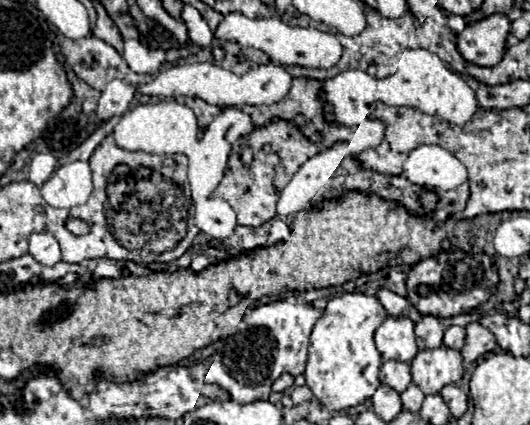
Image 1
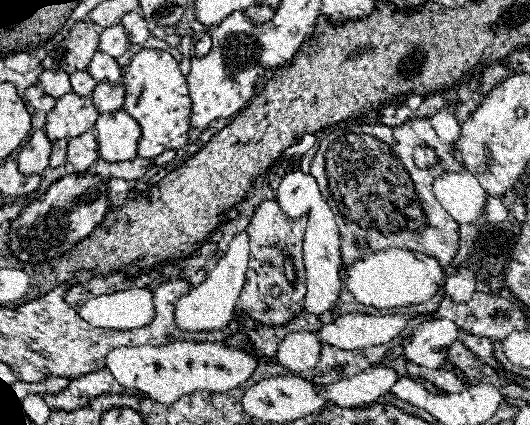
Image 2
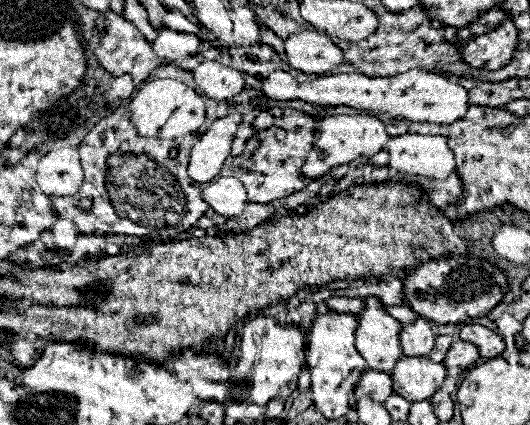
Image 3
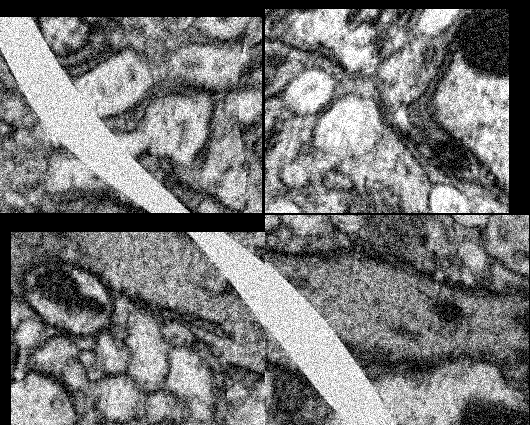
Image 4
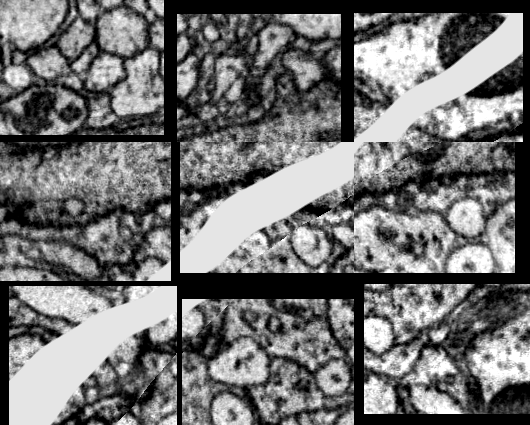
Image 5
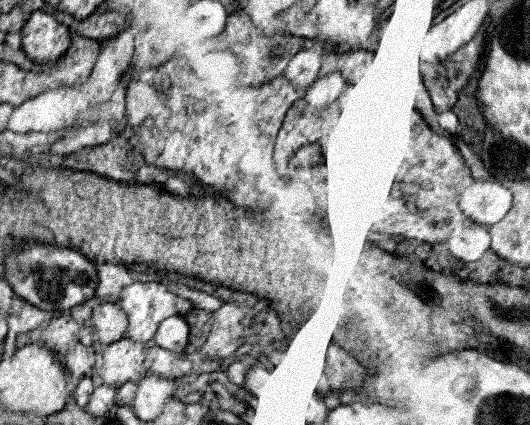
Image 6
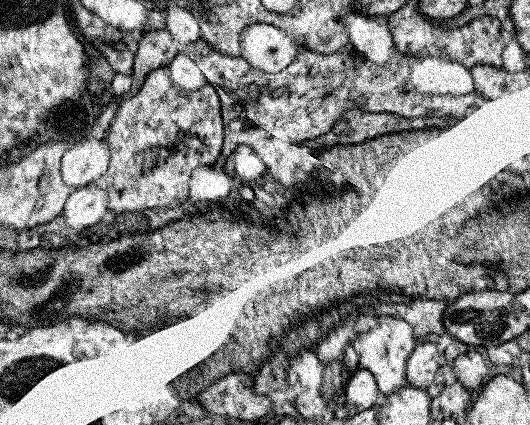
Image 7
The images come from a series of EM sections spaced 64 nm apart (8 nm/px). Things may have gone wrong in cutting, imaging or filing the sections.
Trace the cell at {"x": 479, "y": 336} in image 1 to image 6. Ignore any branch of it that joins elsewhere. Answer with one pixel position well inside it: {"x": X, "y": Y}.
{"x": 82, "y": 363}

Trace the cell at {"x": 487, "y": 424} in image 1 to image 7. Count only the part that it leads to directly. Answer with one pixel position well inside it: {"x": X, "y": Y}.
{"x": 504, "y": 413}

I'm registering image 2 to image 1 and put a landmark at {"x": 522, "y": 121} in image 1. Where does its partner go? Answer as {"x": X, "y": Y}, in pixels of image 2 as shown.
{"x": 60, "y": 370}

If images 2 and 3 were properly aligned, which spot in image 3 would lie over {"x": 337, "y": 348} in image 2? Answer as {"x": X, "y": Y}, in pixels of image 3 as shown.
{"x": 246, "y": 74}

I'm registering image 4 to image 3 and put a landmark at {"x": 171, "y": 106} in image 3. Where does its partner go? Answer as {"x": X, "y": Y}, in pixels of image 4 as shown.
{"x": 348, "y": 128}

